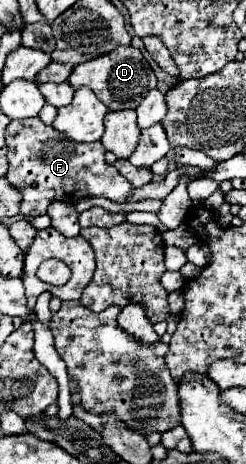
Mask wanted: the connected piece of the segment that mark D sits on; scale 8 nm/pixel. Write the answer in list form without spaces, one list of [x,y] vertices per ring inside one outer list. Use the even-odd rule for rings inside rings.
[[[118,46],[106,56],[98,56],[90,62],[78,64],[68,82],[72,88],[82,88],[88,86],[110,110],[126,110],[126,108],[136,108],[144,96],[156,88],[156,76],[154,70],[150,68],[148,60],[142,56],[140,50],[132,46]]]

